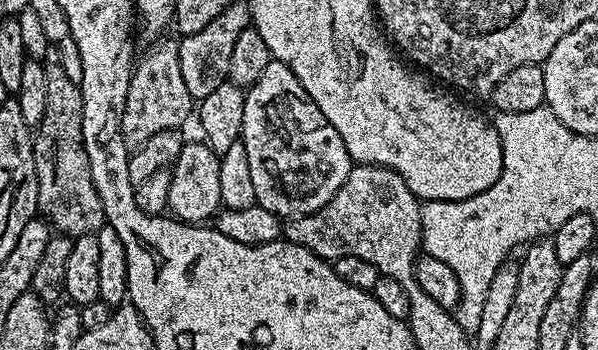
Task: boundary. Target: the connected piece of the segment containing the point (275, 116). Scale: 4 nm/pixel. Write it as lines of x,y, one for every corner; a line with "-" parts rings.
272,60
260,80
246,90
240,140
248,152
257,205
283,220
324,208
344,184
352,165
340,132
304,92
292,68
277,60

